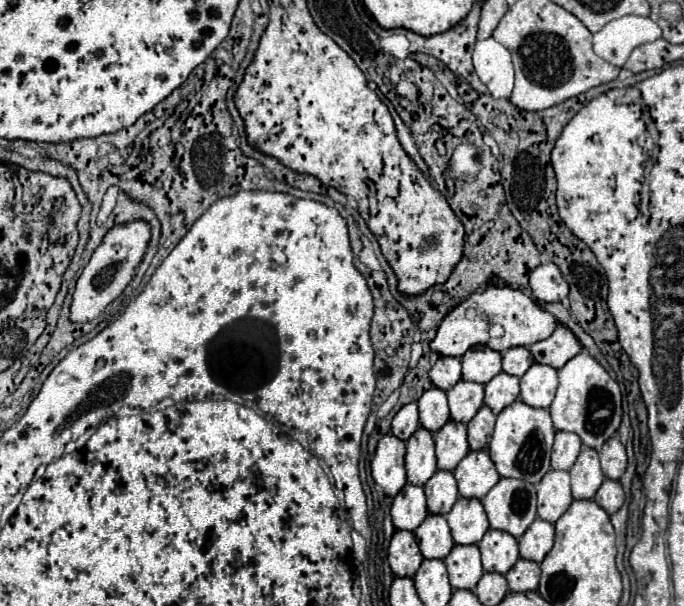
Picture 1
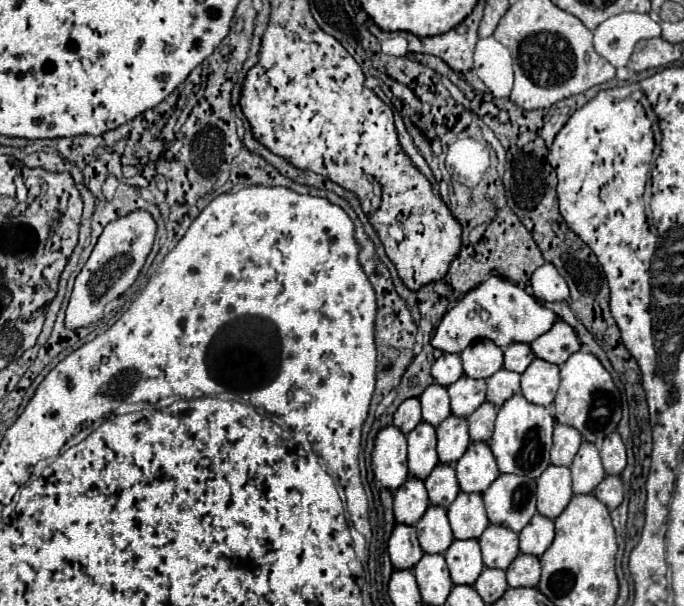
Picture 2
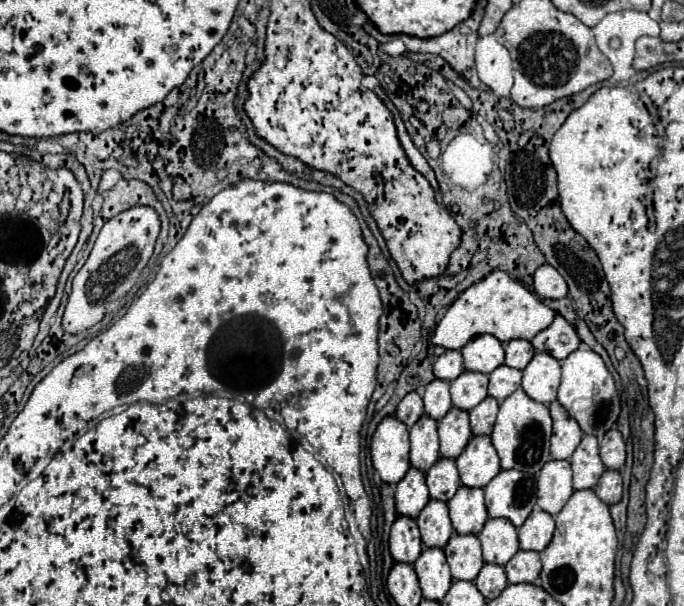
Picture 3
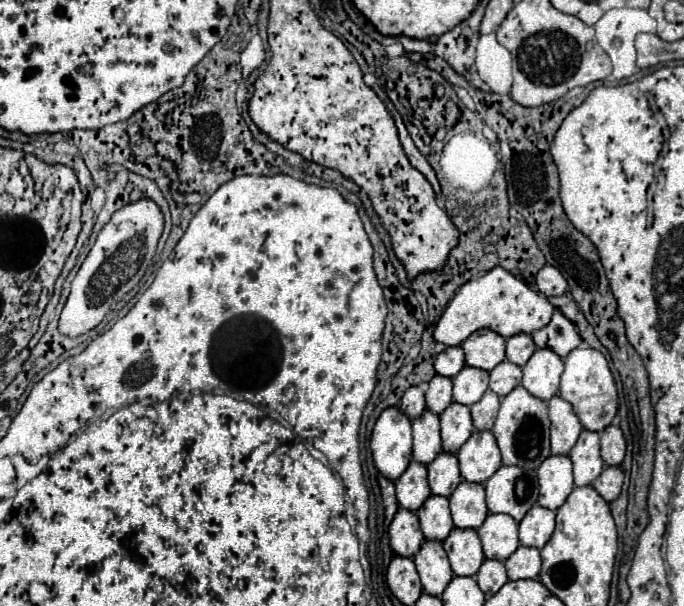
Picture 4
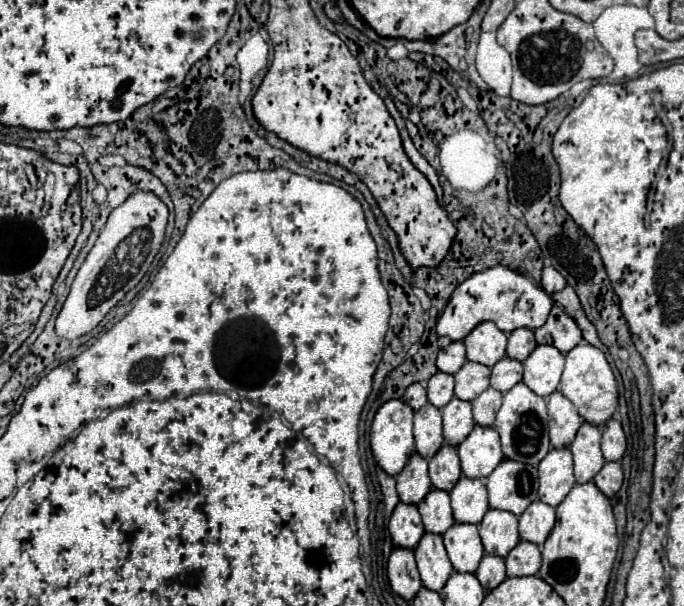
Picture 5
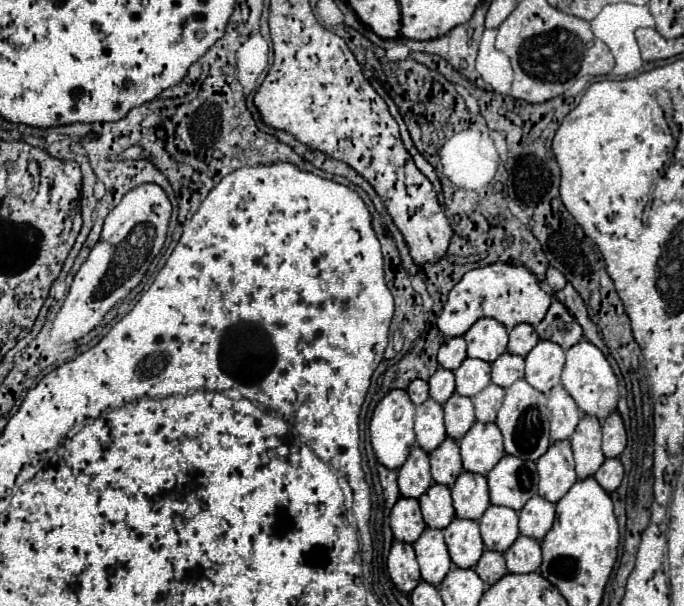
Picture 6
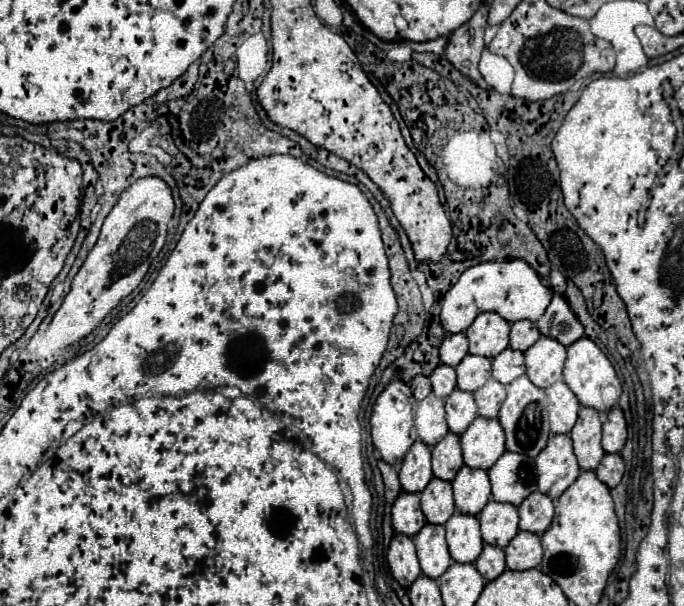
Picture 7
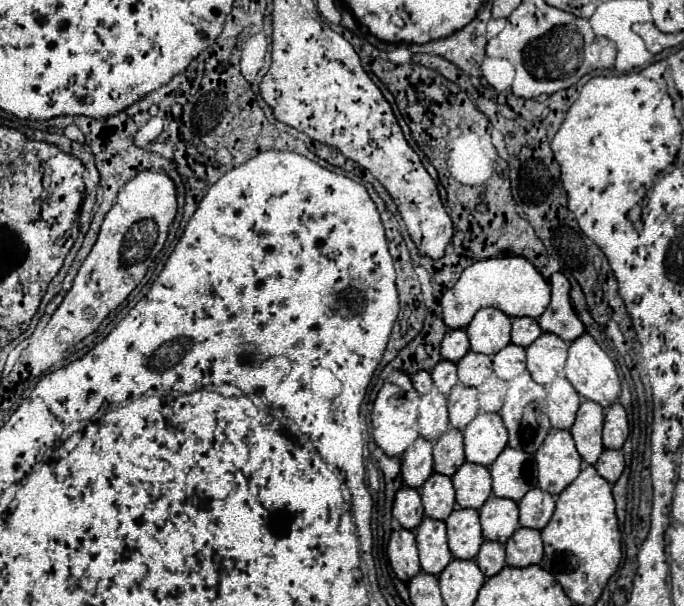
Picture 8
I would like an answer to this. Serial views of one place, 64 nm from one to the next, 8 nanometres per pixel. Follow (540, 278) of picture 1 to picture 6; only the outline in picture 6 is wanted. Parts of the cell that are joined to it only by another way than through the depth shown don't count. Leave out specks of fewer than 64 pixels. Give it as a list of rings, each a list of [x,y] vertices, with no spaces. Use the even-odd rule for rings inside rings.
[[[548,268],[548,272],[546,272],[546,282],[550,284],[550,288],[552,288],[554,292],[558,292],[558,290],[562,290],[562,288],[566,286],[566,278],[564,278],[556,268]]]

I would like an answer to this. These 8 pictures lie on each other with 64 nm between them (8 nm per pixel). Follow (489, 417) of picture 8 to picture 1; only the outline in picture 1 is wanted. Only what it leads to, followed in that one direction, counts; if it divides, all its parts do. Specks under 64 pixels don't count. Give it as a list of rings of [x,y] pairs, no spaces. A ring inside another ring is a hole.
[[[470,450],[454,468],[458,492],[464,498],[482,498],[498,480],[500,474],[486,450]]]

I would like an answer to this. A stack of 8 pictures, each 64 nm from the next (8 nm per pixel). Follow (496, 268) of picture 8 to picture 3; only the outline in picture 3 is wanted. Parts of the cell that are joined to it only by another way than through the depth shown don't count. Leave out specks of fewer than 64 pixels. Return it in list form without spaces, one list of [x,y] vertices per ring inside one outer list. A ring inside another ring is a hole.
[[[494,270],[480,282],[468,286],[452,302],[452,306],[446,310],[444,318],[438,322],[432,334],[432,344],[444,346],[446,350],[460,350],[470,338],[478,334],[492,334],[500,342],[508,342],[512,338],[532,340],[536,332],[542,332],[544,328],[548,328],[548,324],[552,324],[554,314],[556,312],[548,308],[540,296],[524,288],[506,272]]]

